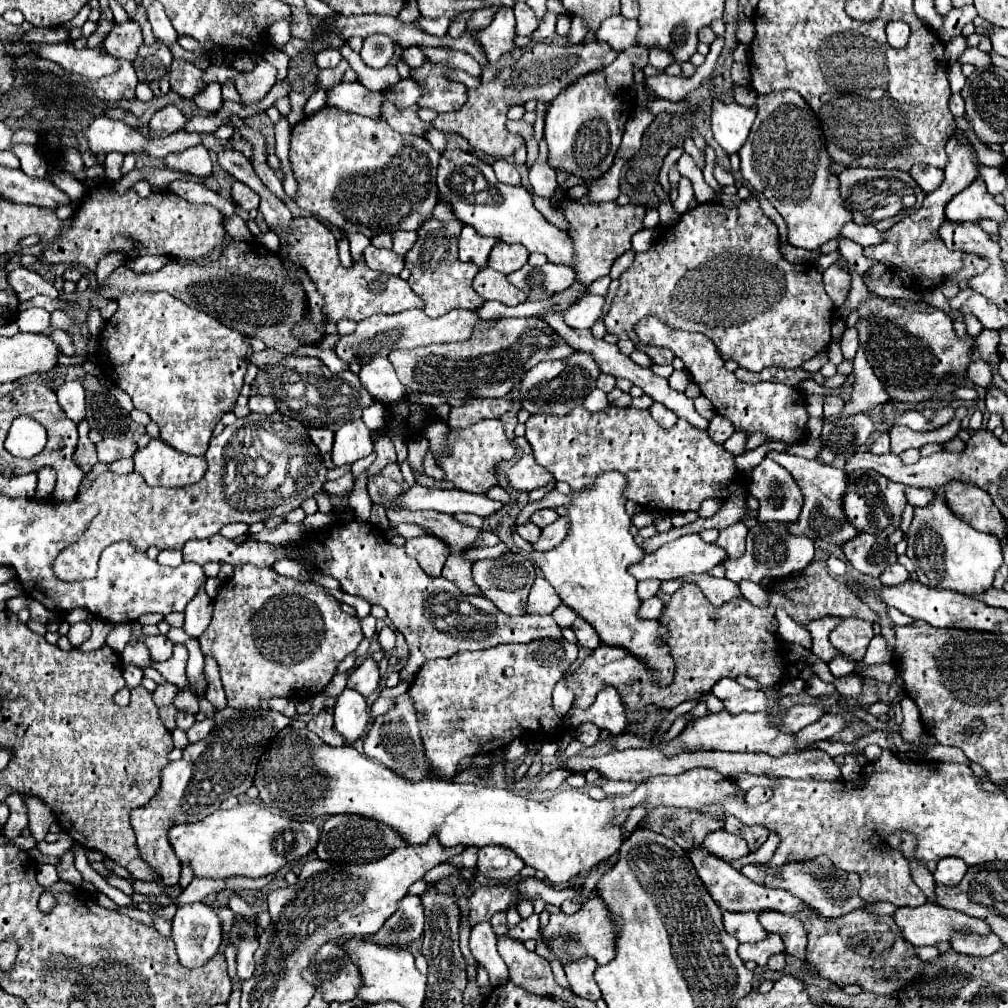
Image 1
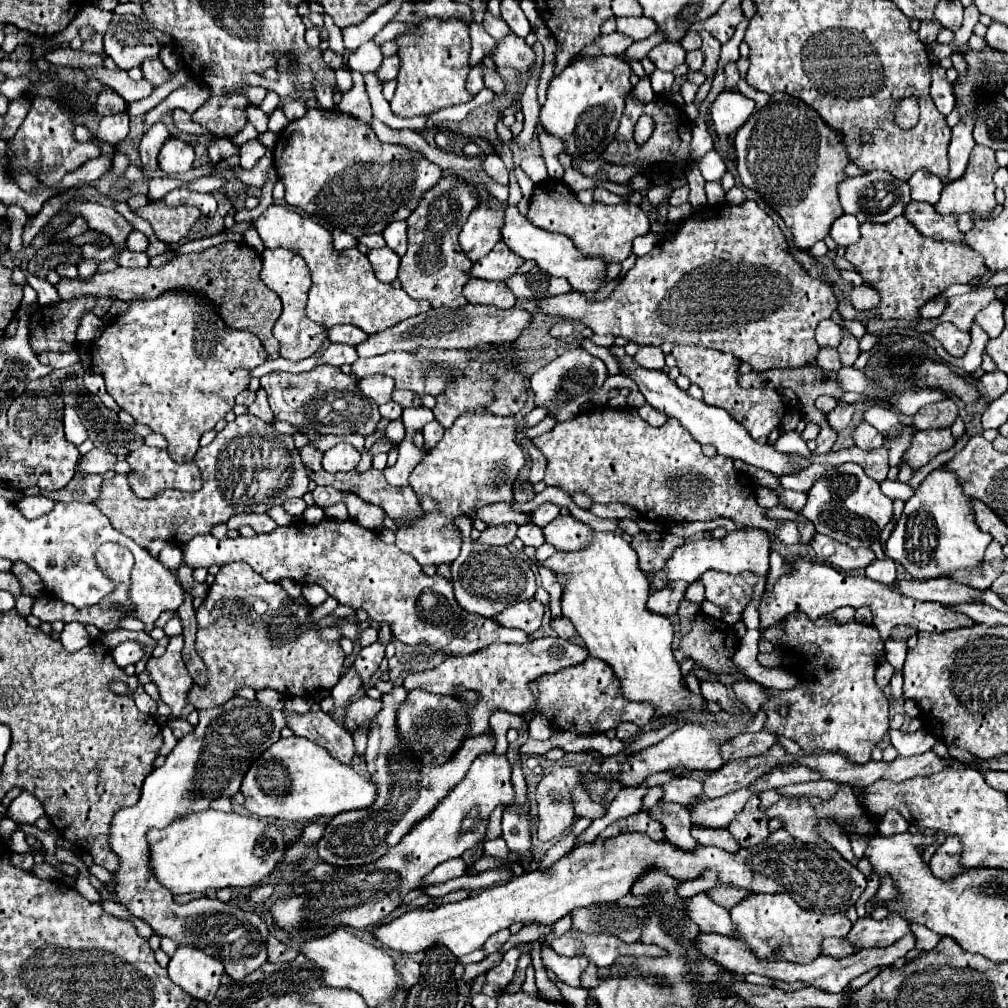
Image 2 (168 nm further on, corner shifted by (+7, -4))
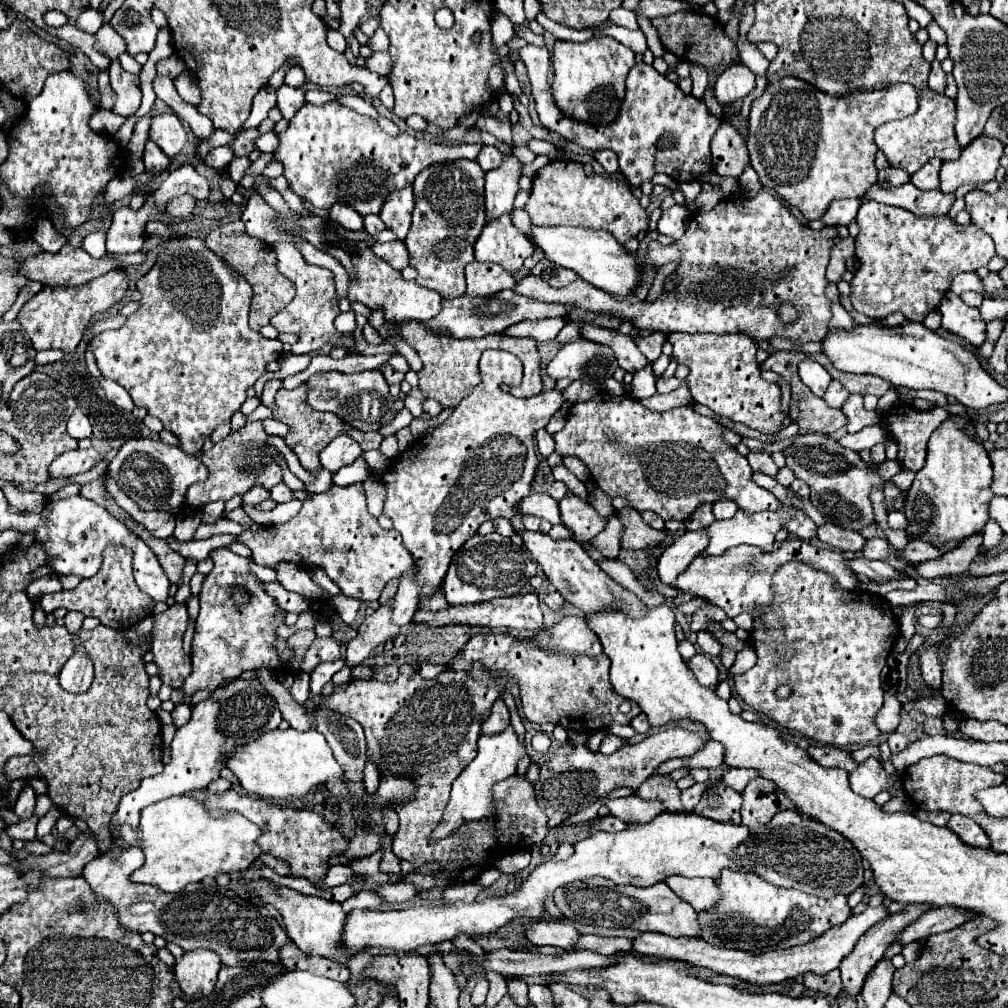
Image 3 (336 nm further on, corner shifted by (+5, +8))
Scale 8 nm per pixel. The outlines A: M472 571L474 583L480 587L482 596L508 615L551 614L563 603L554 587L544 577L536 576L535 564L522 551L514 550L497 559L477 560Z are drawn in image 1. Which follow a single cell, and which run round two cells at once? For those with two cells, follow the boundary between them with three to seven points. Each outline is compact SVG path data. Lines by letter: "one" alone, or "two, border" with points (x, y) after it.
A: two, border (536, 576), (527, 594), (527, 613)

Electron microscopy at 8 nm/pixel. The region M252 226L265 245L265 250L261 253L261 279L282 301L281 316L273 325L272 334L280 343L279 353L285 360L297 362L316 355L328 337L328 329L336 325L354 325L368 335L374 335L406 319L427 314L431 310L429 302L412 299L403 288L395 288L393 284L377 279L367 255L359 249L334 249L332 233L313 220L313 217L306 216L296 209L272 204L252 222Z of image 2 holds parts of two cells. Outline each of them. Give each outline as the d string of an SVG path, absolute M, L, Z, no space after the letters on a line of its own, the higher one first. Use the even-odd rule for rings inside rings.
M272 204L252 222L252 226L265 248L290 249L304 259L312 280L305 312L307 318L327 330L336 325L348 324L362 329L368 335L374 335L431 310L429 302L412 299L403 288L395 288L393 284L377 279L367 255L359 249L334 249L332 233L313 220L313 217L296 209Z
M265 248L261 257L261 279L271 291L279 295L282 301L281 316L279 316L272 329L273 337L280 343L280 356L285 360L297 362L316 355L315 353L320 350L323 341L328 337L328 330L307 318L305 308L312 280L304 259L290 249L282 248Z

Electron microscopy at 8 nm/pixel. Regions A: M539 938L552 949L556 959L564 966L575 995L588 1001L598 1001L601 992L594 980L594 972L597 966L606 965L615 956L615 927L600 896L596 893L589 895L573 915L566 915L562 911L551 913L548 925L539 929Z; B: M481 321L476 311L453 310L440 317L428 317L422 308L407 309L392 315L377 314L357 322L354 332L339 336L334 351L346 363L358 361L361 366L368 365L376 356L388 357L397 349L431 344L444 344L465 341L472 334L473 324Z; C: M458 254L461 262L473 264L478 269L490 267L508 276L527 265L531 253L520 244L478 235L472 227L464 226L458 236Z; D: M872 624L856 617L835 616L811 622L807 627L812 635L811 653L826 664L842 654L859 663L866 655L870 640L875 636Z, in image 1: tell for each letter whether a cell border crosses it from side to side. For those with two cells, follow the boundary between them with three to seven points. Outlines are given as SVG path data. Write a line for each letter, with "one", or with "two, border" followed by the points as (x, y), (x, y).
A: two, border (597, 965), (590, 957), (582, 957), (564, 966)
B: one
C: two, border (498, 240), (489, 251), (488, 266)
D: two, border (841, 618), (829, 631), (828, 637), (829, 641), (842, 653)

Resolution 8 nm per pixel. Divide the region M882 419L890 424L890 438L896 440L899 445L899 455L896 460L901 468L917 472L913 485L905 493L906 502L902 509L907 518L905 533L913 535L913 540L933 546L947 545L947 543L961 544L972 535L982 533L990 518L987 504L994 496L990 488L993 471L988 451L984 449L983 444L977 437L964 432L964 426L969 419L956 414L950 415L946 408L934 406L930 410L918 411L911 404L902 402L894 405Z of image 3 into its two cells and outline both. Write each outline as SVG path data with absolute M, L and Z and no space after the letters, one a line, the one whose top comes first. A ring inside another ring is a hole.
M902 402L883 415L882 419L891 426L890 438L899 445L896 460L902 469L919 471L924 467L931 434L949 417L946 408L934 406L930 410L918 411L911 404Z
M951 414L941 427L931 434L927 446L926 463L922 469L916 471L913 485L905 493L906 502L902 509L907 518L905 533L913 535L913 540L923 541L933 546L947 545L947 543L961 544L972 535L982 533L989 522L987 504L994 496L990 488L993 476L992 464L988 451L984 449L978 438L964 432L964 426L968 422L967 417Z

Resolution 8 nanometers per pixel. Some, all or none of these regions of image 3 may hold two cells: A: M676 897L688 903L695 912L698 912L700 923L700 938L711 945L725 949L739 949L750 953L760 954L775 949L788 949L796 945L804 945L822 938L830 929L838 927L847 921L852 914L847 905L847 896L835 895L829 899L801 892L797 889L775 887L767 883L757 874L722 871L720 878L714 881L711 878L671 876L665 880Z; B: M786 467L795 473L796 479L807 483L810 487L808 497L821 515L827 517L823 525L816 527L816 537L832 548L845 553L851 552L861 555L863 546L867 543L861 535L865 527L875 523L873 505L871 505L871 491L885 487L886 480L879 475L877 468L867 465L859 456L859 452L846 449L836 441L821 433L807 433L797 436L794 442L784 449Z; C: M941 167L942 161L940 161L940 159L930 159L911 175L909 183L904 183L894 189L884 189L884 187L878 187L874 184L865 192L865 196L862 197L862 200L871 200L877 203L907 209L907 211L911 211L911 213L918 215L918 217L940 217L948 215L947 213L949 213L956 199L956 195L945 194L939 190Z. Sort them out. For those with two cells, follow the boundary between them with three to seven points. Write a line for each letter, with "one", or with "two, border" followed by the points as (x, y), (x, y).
A: two, border (716, 881), (720, 890), (720, 900), (708, 910), (698, 912)
B: two, border (829, 522), (841, 528), (857, 530), (859, 532)
C: two, border (910, 182), (923, 190), (938, 189)

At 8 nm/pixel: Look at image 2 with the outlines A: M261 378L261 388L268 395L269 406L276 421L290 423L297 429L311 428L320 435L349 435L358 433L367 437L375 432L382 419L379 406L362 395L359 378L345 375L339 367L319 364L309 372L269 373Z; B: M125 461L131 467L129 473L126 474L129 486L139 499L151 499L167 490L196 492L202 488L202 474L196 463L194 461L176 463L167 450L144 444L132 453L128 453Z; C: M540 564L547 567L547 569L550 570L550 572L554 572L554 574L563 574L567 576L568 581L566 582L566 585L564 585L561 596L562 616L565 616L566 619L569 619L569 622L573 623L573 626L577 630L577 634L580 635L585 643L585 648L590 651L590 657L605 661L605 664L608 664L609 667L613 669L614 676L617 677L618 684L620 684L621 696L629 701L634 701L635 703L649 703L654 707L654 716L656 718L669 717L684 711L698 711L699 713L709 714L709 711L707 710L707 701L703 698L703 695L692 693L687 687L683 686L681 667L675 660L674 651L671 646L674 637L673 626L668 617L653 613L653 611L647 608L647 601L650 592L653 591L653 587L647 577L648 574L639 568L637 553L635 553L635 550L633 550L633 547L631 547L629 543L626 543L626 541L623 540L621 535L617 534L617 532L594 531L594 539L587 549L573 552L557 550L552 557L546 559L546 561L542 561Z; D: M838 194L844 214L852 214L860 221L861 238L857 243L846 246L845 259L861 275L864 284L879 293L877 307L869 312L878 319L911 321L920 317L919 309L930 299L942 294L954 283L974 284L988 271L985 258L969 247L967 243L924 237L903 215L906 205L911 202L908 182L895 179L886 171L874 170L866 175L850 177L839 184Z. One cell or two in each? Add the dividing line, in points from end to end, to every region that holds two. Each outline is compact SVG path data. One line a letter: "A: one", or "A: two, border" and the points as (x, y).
A: one
B: one
C: one
D: two, border (902, 215), (900, 214), (889, 222), (884, 223), (868, 219), (860, 222)

